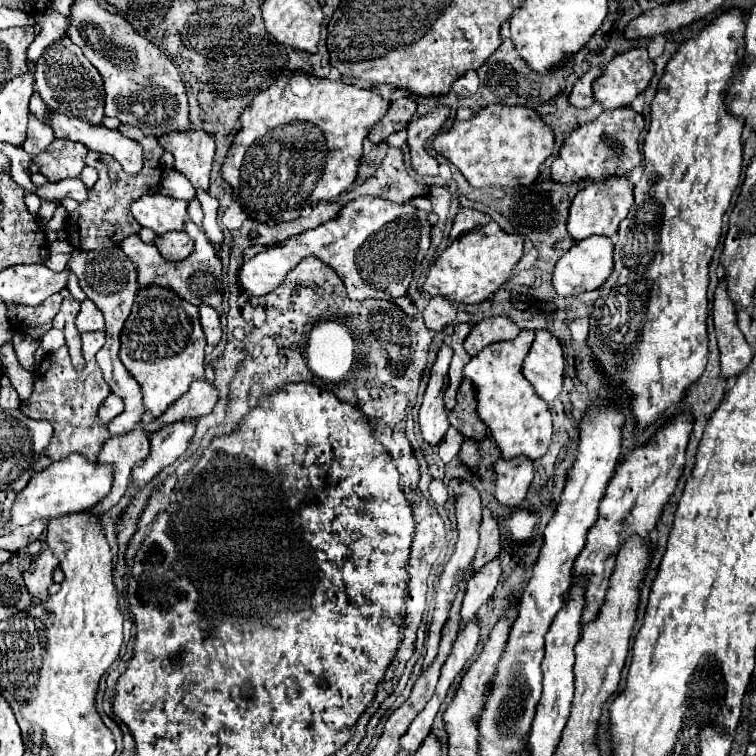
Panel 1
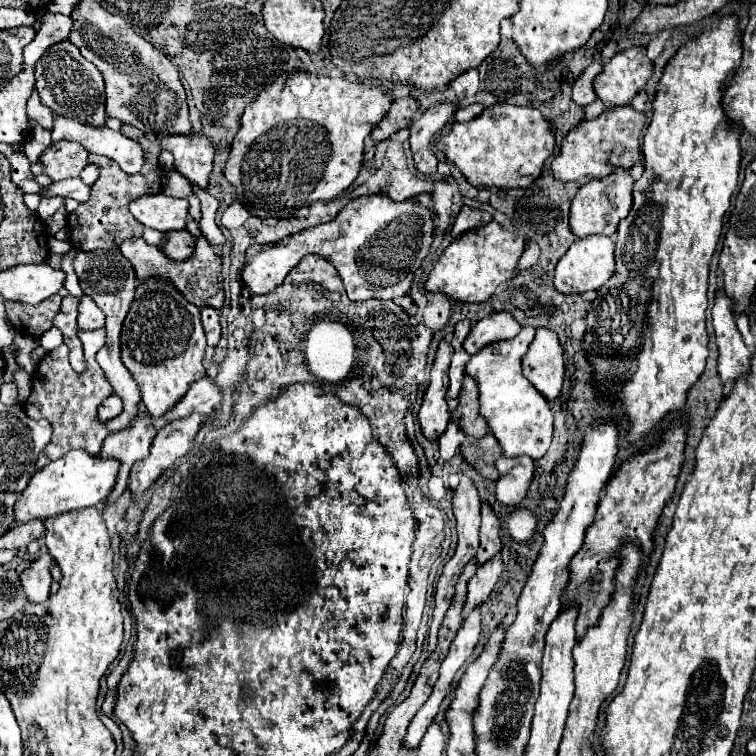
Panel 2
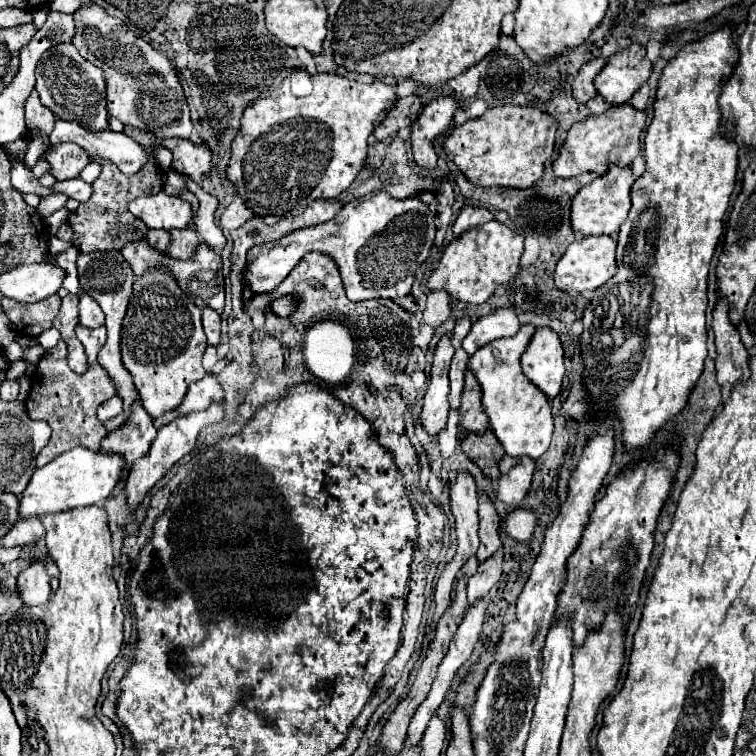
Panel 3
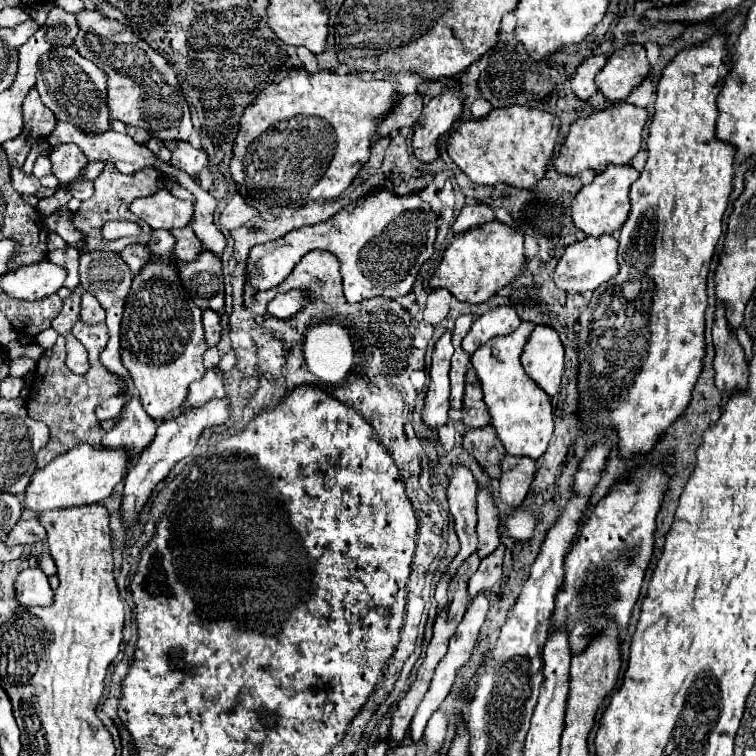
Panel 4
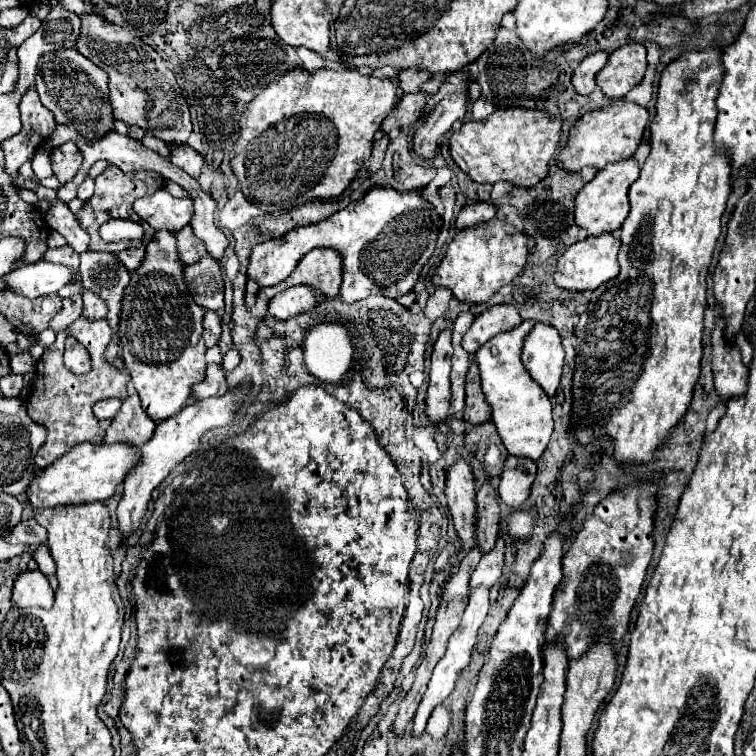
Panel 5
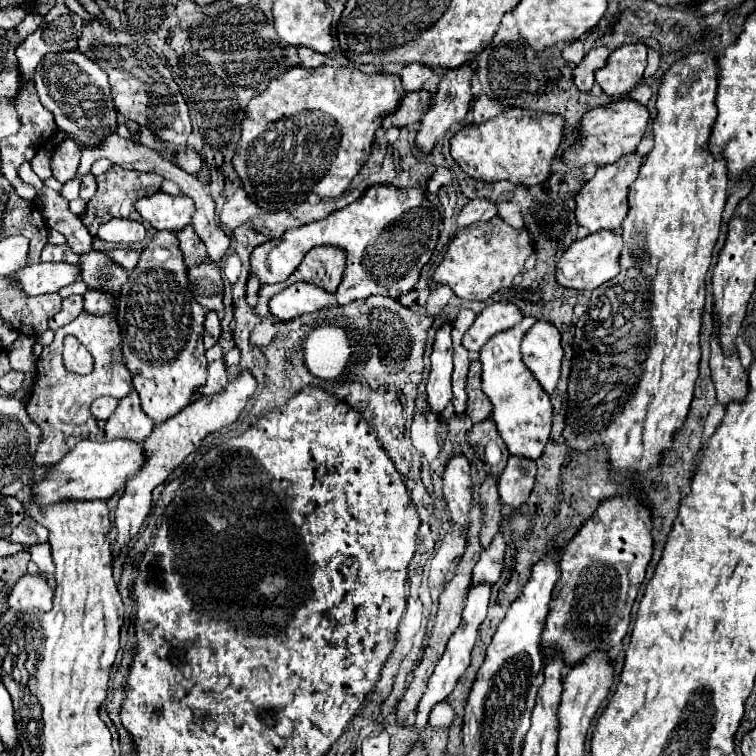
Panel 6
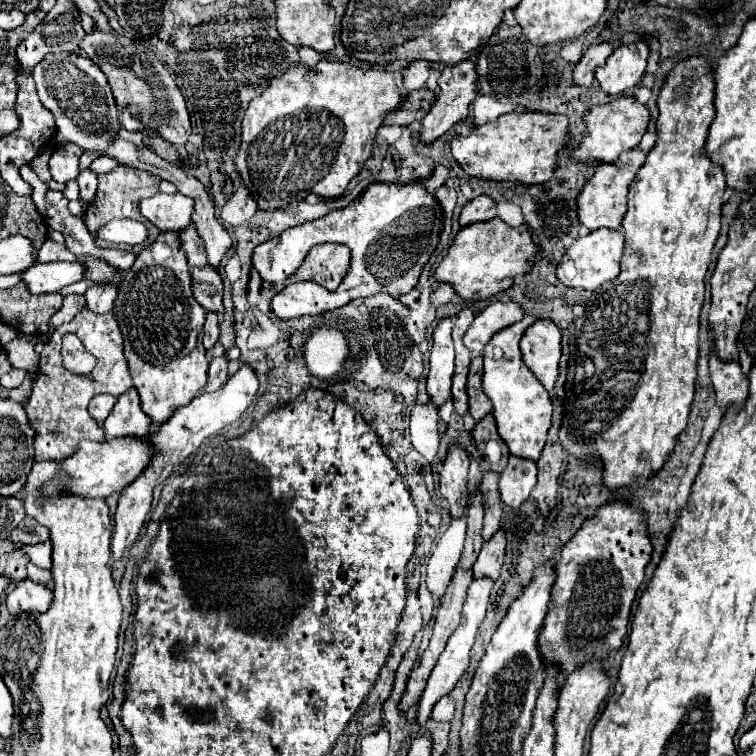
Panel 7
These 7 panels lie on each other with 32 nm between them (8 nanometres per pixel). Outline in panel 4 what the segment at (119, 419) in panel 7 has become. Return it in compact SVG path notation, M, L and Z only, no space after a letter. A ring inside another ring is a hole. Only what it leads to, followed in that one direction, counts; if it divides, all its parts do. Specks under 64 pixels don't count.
M132 396L128 404L124 404L118 420L114 426L104 434L102 446L122 446L126 448L132 456L152 440L156 434L156 424L154 420L144 412L140 398Z

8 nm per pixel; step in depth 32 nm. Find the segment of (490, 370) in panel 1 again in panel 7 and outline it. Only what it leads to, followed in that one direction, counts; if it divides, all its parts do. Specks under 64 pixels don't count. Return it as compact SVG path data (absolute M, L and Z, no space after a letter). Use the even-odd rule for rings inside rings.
M524 316L520 322L500 330L492 340L488 342L488 348L484 348L484 376L482 386L488 398L494 406L494 418L498 424L498 434L508 444L510 454L538 460L544 444L546 444L546 432L550 428L552 418L552 400L544 386L538 382L538 378L528 370L528 366L522 362L522 354L518 348L518 342L524 334L524 330L534 322L534 316Z

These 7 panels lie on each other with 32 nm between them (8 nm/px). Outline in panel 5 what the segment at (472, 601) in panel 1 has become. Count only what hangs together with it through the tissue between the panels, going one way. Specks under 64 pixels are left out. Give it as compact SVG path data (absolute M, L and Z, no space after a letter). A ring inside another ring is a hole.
M498 538L494 548L490 552L482 554L482 560L478 562L472 578L470 578L470 588L478 588L478 586L488 586L492 588L498 578L502 576L502 566L504 566L504 540Z

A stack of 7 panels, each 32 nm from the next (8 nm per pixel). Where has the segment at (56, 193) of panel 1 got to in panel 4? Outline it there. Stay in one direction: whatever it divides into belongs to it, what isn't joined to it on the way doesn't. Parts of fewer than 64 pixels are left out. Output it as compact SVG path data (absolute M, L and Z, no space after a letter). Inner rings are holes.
M84 180L84 182L70 182L70 184L62 184L62 186L70 186L72 188L72 192L74 192L74 198L78 198L78 200L88 200L90 196L92 196L92 192L94 192L94 184L92 184L92 180Z

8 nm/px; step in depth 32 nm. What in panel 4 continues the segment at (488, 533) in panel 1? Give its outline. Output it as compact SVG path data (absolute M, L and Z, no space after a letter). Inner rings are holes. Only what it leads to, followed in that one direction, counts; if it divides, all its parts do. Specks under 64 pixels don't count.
M480 488L478 490L478 552L480 558L492 554L500 542L498 536L498 506L494 502L492 490L490 488Z

